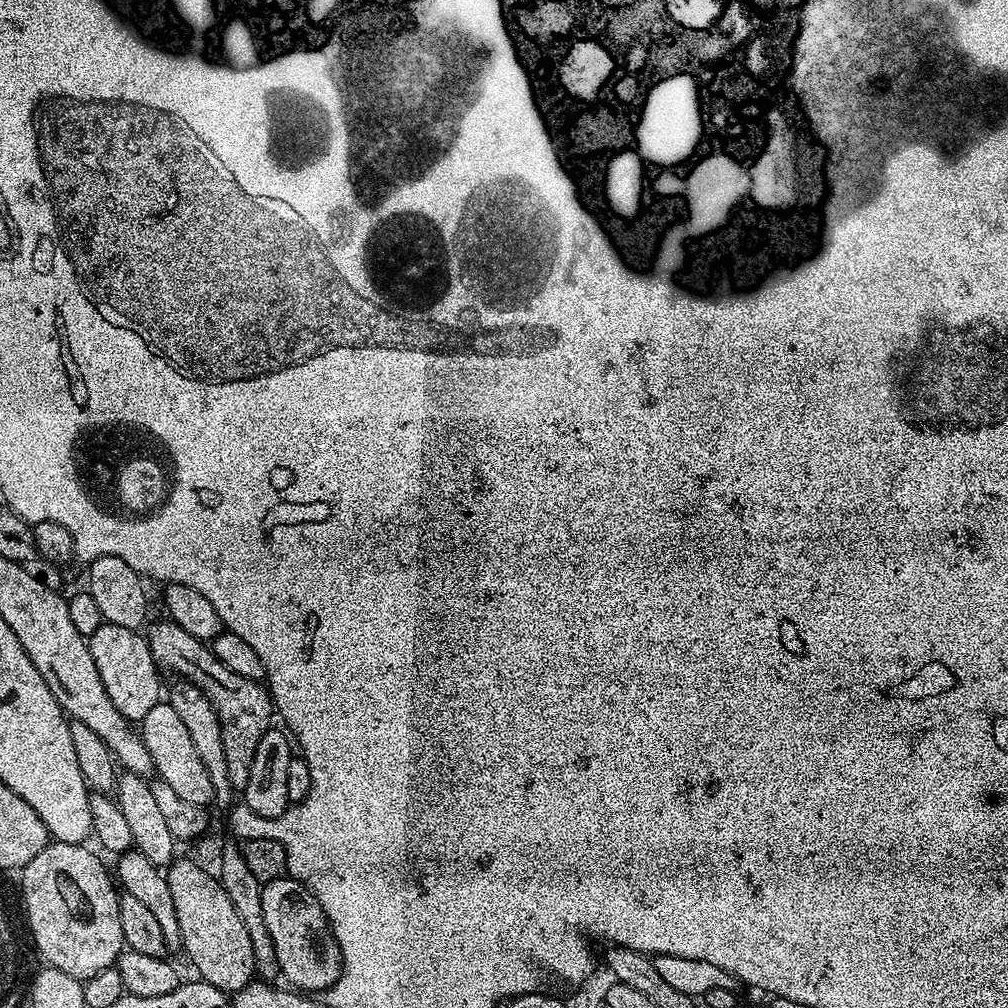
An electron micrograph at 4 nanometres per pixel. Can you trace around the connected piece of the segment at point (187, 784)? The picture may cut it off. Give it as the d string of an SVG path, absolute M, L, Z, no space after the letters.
M166 702L156 704L154 710L150 710L150 714L146 714L146 718L139 721L138 731L146 750L150 750L150 758L152 759L155 775L161 781L170 786L183 801L203 806L213 803L214 786L210 782L210 774L206 774L206 766L202 766L202 758L198 758L198 750L194 750L194 742L190 738L190 733L187 732L182 718L178 718L178 713L174 711L174 706L170 706Z

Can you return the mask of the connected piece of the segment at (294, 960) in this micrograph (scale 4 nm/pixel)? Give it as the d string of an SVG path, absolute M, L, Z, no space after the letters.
M281 878L263 885L262 914L266 918L266 930L274 942L277 961L281 965L297 964L300 968L283 969L282 976L293 989L303 990L308 994L320 994L329 988L340 977L340 947L329 943L328 968L308 968L316 960L316 943L323 936L329 935L328 919L314 894L305 884L295 878Z

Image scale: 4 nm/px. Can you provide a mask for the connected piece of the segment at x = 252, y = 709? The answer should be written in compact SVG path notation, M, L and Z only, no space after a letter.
M154 620L146 628L150 654L161 669L169 668L173 677L188 680L204 691L222 726L222 742L226 746L226 774L230 774L233 789L242 790L246 782L250 782L250 765L254 763L254 753L258 751L258 738L262 738L274 720L274 705L267 687L261 681L242 678L242 674L234 674L234 670L222 666L205 641L194 638L194 634L186 634L186 630L182 630L182 626L173 620Z

